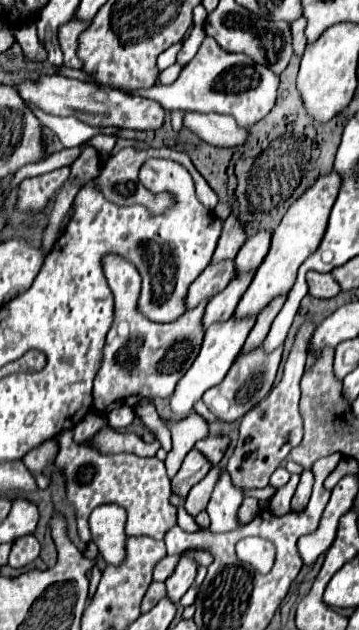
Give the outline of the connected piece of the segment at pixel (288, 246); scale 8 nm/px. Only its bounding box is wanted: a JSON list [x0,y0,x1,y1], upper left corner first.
[236,170,342,316]

